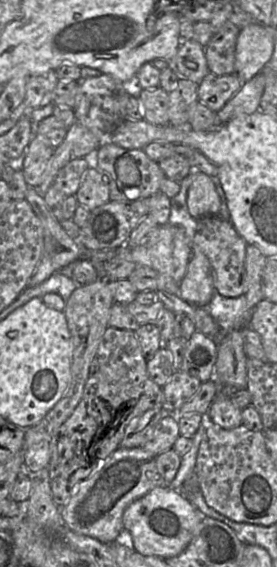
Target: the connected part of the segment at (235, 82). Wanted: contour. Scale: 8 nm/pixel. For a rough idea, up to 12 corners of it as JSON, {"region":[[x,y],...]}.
{"region":[[209,72],[198,100],[218,112],[240,89],[236,74]]}

